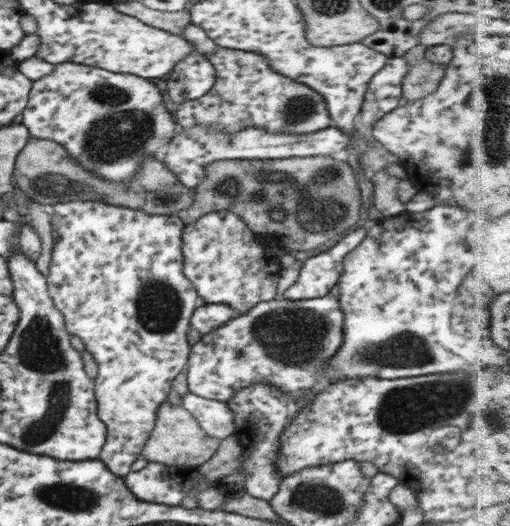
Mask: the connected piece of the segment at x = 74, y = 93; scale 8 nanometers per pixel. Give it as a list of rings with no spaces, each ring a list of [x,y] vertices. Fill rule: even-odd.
[[[72,62],[56,64],[52,73],[32,81],[28,103],[22,113],[22,124],[28,128],[31,137],[59,143],[85,170],[121,188],[135,182],[141,164],[147,158],[153,158],[161,146],[169,144],[179,129],[175,117],[163,104],[159,88],[149,79]]]

